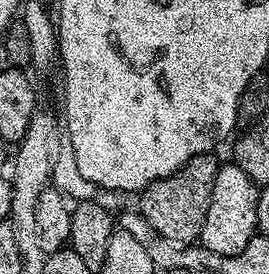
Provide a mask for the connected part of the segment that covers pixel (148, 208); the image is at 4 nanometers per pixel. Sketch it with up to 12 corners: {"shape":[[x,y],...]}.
{"shape":[[198,155],[142,190],[138,212],[169,239],[199,242],[222,164]]}

